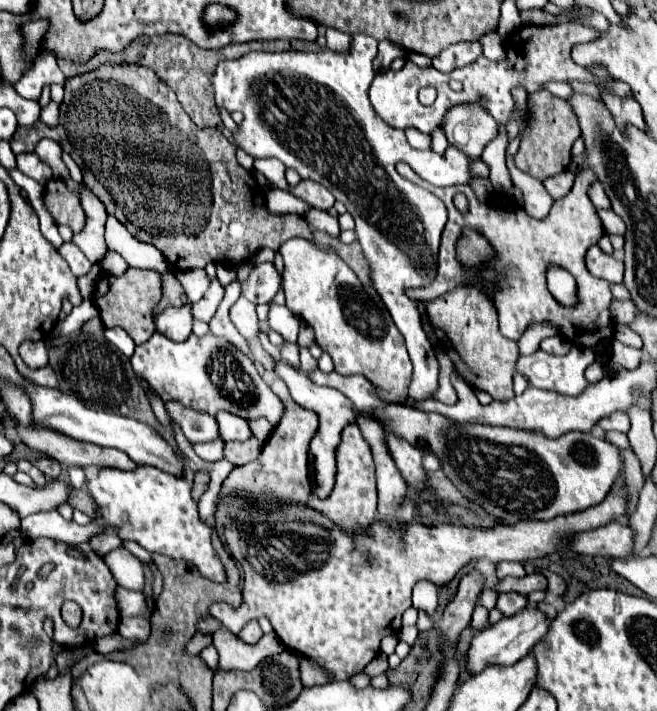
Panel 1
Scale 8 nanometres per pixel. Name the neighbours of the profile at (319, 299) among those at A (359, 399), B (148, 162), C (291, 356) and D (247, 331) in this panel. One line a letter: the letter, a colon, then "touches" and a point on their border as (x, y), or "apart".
A: touches (367, 382)
B: touches (290, 239)
C: apart
D: apart

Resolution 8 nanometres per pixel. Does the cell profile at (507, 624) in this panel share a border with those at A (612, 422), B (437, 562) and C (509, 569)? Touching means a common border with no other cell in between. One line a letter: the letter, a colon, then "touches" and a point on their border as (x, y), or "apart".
A: apart
B: apart
C: apart

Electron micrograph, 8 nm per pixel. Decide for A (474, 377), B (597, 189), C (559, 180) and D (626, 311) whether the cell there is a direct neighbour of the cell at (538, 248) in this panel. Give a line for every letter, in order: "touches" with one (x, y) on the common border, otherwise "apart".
A: touches (446, 292)
B: touches (589, 197)
C: touches (570, 188)
D: touches (610, 313)

